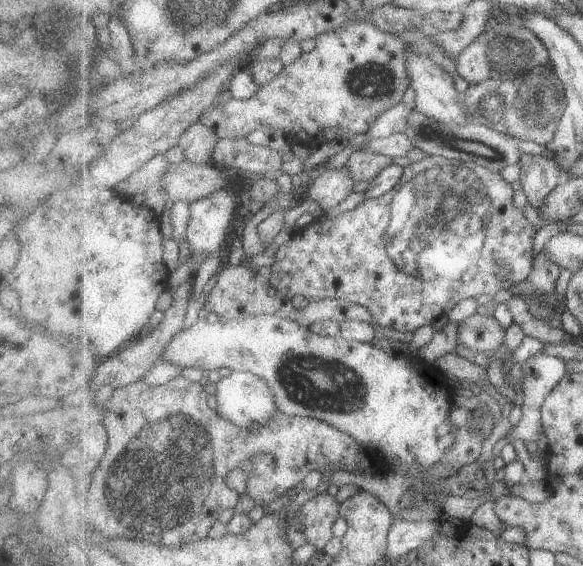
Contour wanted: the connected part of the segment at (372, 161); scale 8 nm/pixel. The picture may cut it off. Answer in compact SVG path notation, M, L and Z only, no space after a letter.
M357 150L346 163L350 167L350 173L356 177L356 181L371 182L382 171L394 164L393 158L386 155L378 155L374 151Z

